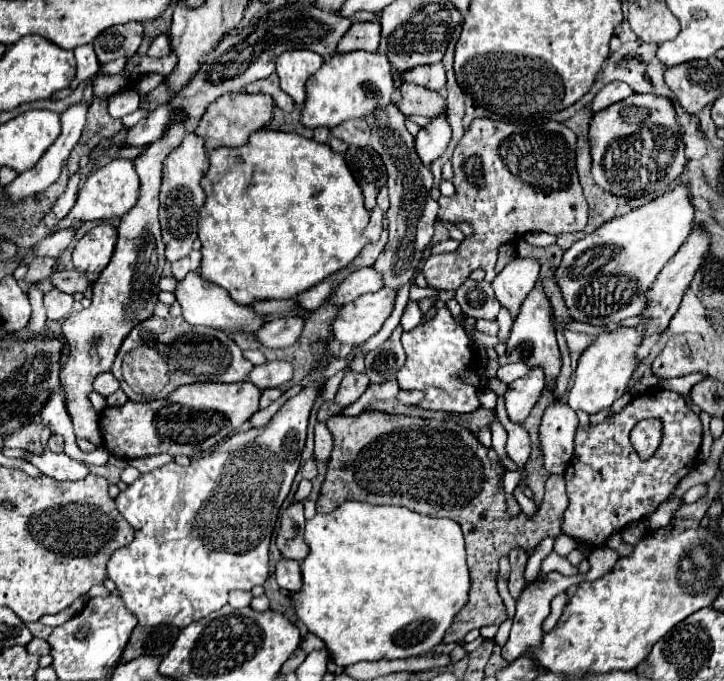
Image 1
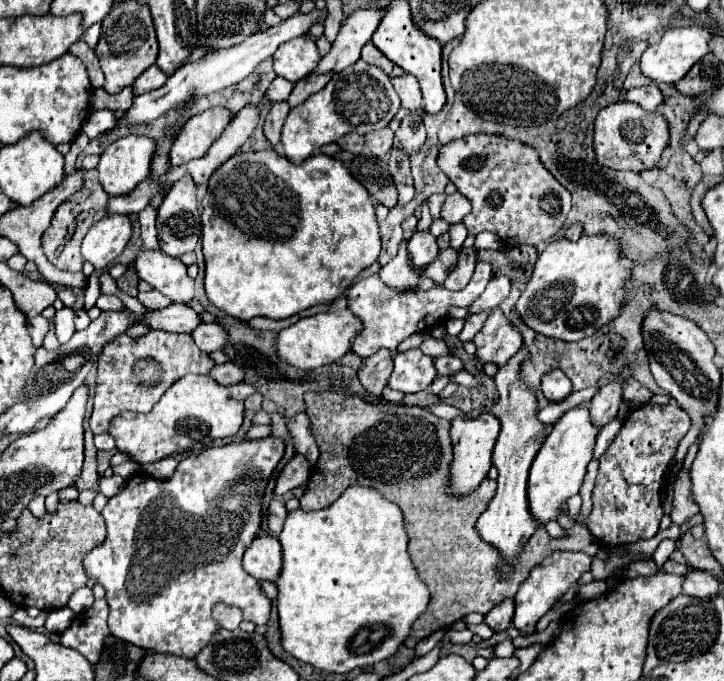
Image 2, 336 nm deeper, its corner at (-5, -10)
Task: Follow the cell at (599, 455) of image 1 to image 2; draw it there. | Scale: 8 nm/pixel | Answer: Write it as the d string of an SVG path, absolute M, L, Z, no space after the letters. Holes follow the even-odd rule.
M644 404L630 412L620 432L600 456L600 468L592 490L592 514L586 518L588 530L596 536L600 546L632 544L652 538L664 516L660 492L664 486L662 474L668 470L678 442L690 428L690 416L676 404L666 406Z

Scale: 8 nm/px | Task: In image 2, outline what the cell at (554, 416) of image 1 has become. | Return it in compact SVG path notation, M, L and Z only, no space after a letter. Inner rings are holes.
M556 370L556 372L548 372L548 376L544 376L540 388L546 398L558 402L572 392L572 382L568 380L568 376L564 376L564 372Z

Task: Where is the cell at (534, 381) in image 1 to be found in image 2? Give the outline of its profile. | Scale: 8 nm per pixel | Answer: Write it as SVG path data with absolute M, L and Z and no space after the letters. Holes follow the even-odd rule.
M480 414L476 418L456 416L450 422L450 436L452 436L452 450L454 458L450 464L450 480L446 484L446 494L460 498L464 494L470 494L478 488L478 484L486 478L490 466L492 466L492 448L496 444L496 438L500 434L500 422L494 416Z

